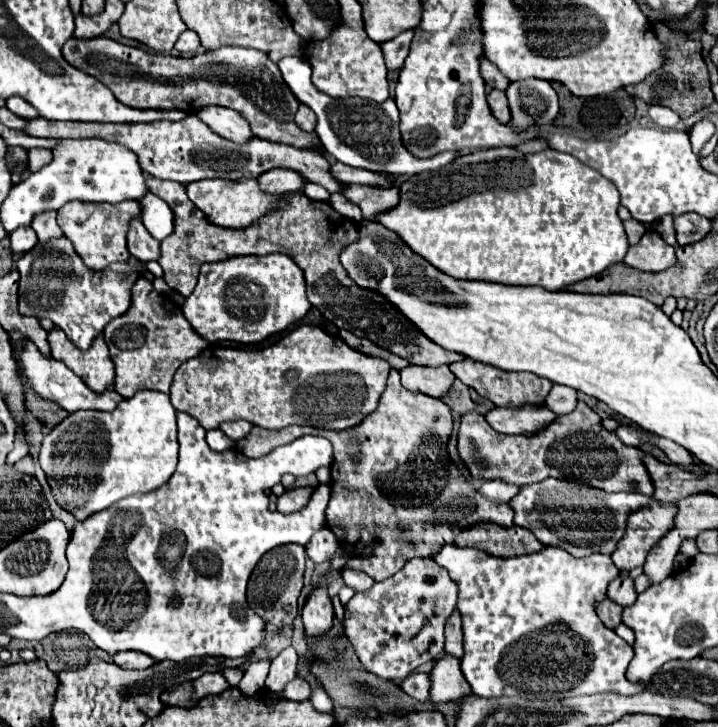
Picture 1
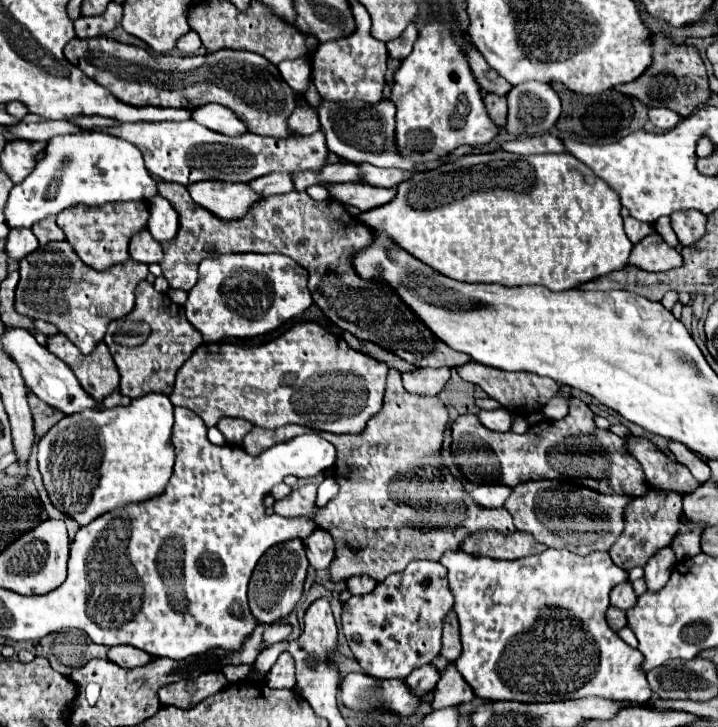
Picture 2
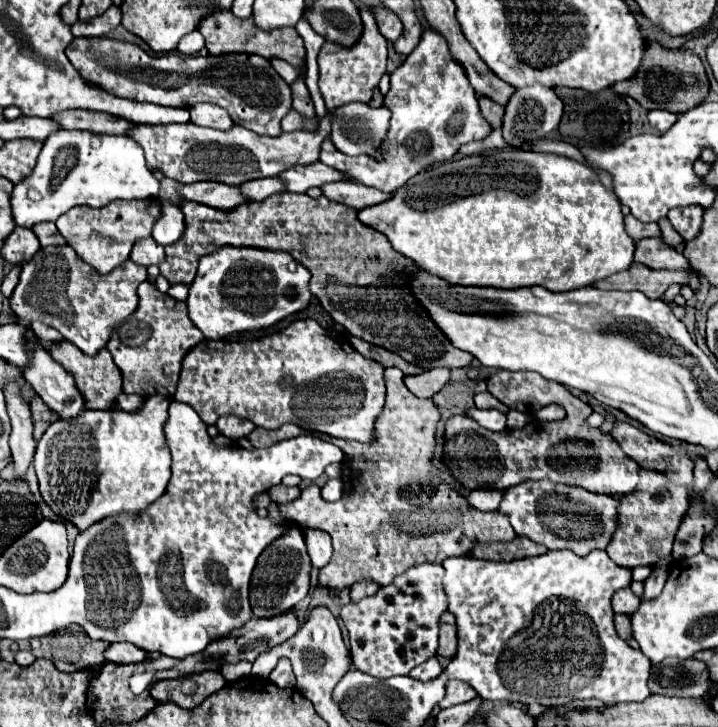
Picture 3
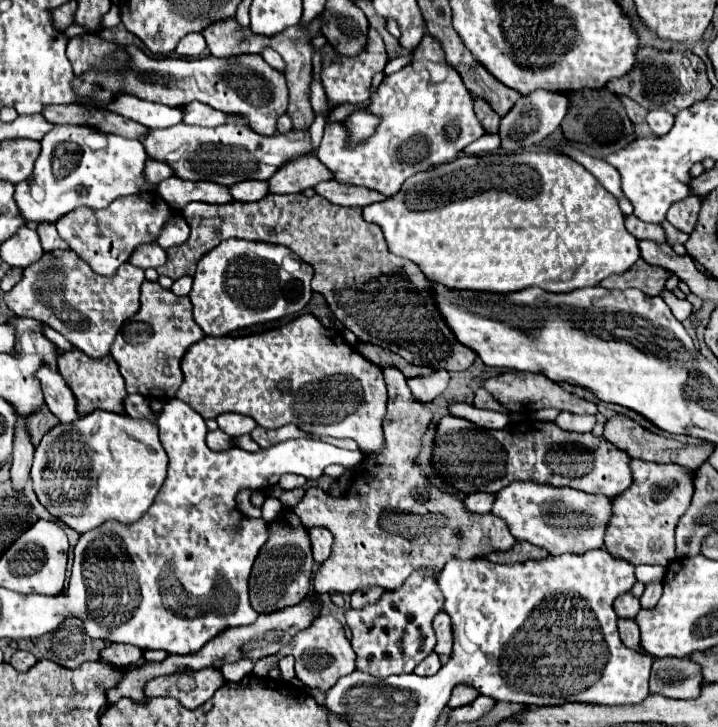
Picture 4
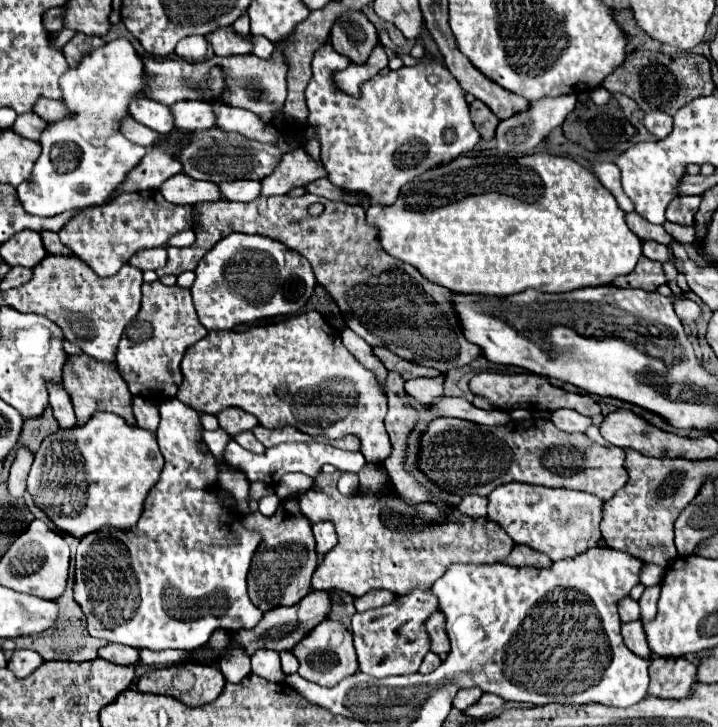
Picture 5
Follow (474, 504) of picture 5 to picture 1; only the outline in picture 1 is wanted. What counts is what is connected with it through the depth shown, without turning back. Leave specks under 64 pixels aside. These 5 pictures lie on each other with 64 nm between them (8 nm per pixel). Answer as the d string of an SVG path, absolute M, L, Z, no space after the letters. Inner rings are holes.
M501 480L486 481L480 488L480 492L489 498L497 498L503 502L510 501L518 494L520 487L507 484Z

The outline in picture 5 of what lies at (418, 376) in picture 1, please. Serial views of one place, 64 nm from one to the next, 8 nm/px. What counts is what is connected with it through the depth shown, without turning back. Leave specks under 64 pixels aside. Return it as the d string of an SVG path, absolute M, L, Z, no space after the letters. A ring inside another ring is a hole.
M440 374L438 378L414 378L406 382L406 392L418 402L434 402L444 396L444 380L446 374Z

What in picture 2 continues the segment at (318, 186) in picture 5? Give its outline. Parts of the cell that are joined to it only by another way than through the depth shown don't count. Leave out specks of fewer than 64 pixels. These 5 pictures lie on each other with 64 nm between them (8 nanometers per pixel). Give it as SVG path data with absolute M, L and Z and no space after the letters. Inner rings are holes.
M348 182L348 184L330 184L330 196L336 196L340 202L360 208L360 212L368 212L372 208L388 204L396 196L396 188L376 188L364 182Z

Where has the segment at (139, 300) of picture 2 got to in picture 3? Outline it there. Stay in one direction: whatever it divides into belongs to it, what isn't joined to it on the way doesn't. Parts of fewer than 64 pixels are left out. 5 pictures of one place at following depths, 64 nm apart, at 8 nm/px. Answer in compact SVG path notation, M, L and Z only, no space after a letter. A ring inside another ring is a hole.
M150 282L138 286L138 308L128 320L124 320L108 340L108 352L122 372L126 394L138 394L142 398L162 394L172 398L178 384L182 358L204 340L202 332L188 318L184 302L172 300L168 294L158 292Z

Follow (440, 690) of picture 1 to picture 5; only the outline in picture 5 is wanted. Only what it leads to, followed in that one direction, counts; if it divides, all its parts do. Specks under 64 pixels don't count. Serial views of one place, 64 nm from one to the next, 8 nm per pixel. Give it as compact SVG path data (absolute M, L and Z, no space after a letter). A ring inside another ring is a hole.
M464 688L464 690L458 690L458 696L452 700L452 706L458 708L458 710L466 710L468 706L476 704L476 700L482 696L480 688Z

